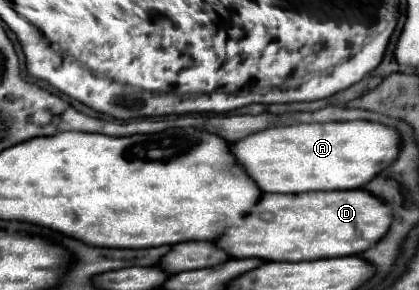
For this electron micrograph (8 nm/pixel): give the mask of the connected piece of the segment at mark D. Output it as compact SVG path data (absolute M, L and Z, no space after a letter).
M366 189L358 191L310 191L310 193L298 193L298 195L264 195L254 211L242 219L242 223L236 223L218 239L220 243L226 243L230 251L234 251L234 257L260 257L270 261L314 261L324 257L346 257L346 255L360 255L366 249L370 249L374 243L378 243L388 231L394 215L386 201L374 197Z

